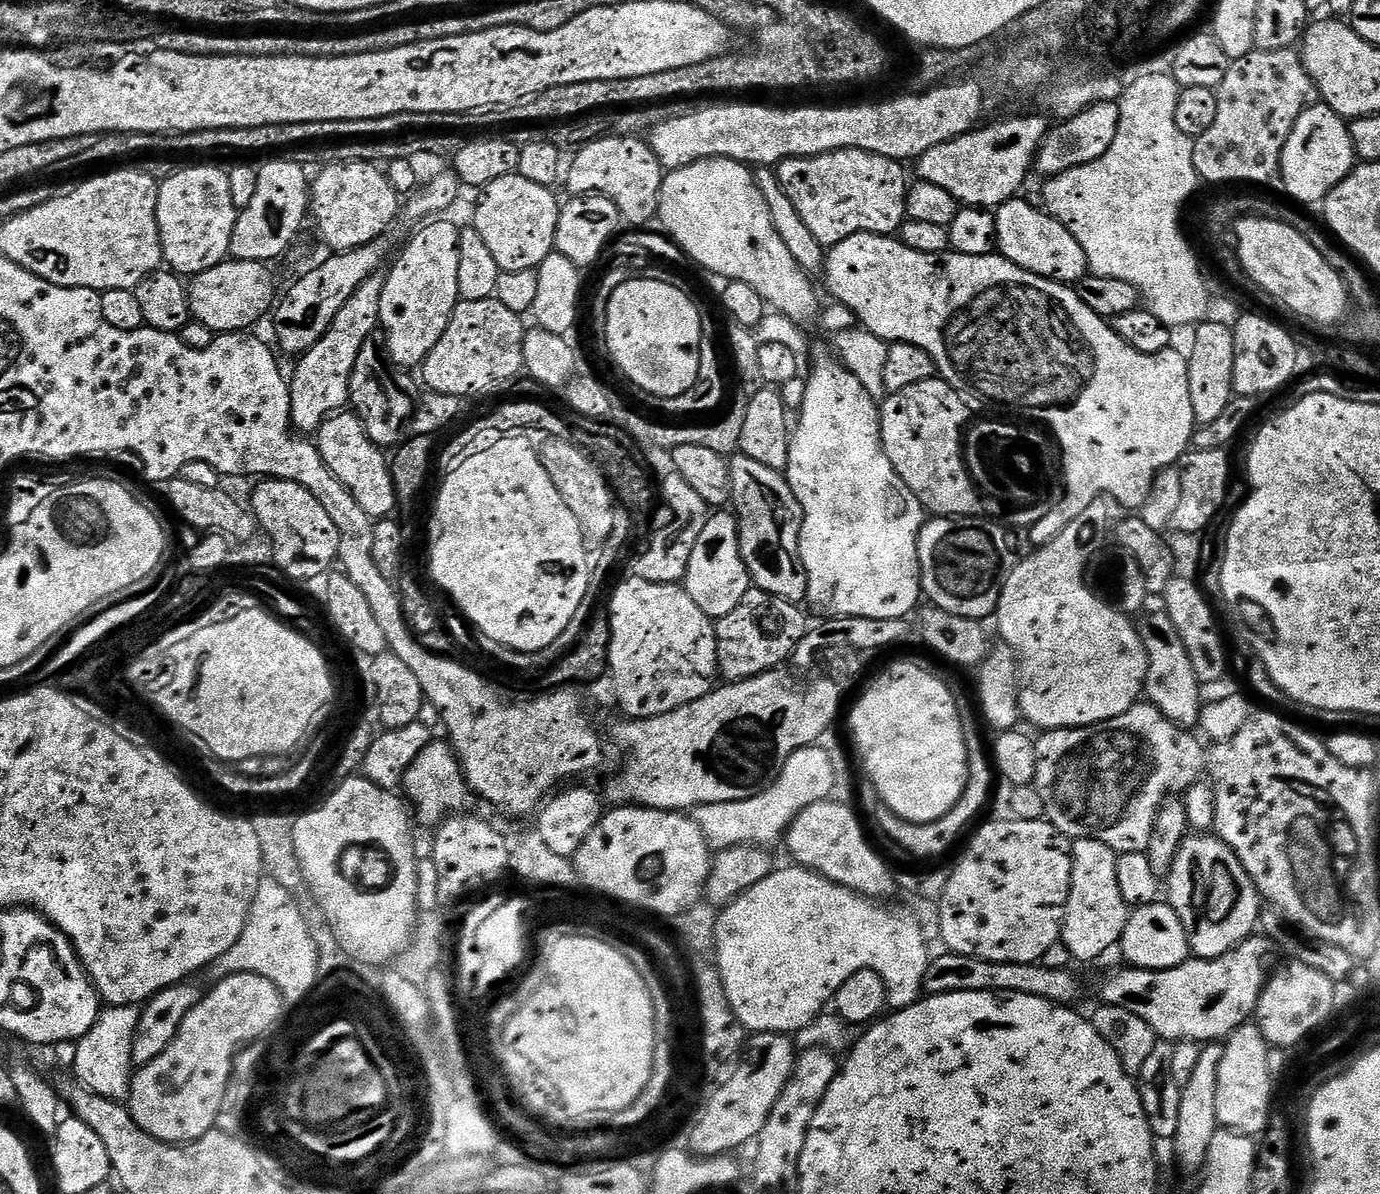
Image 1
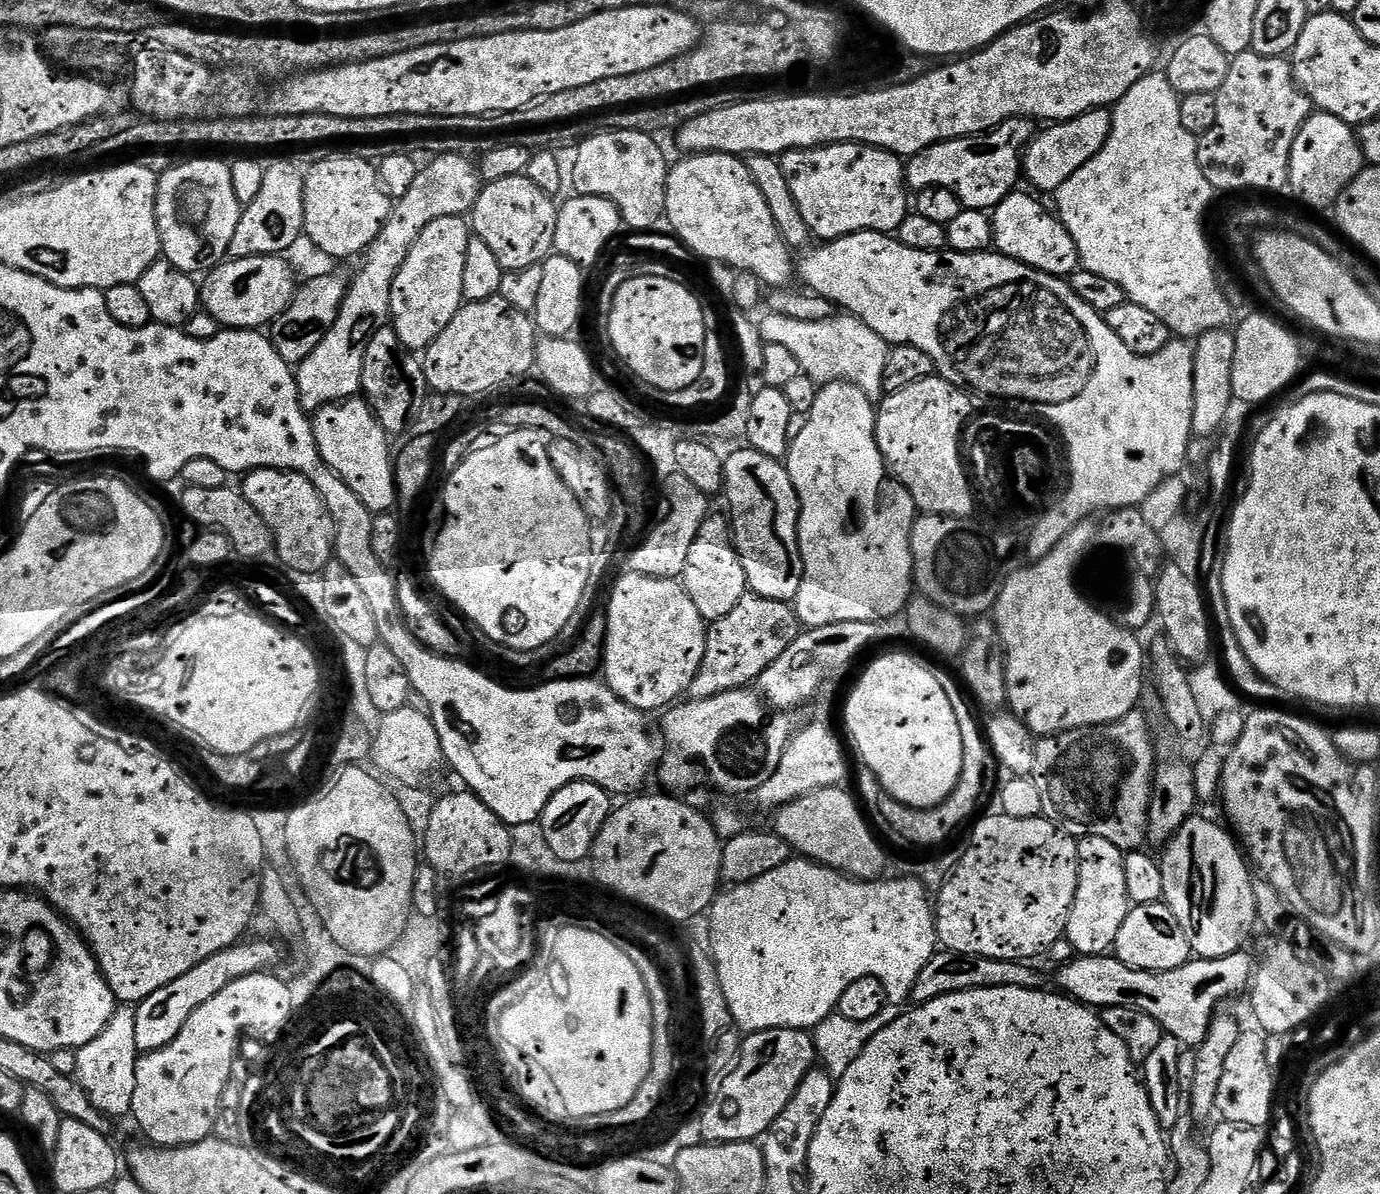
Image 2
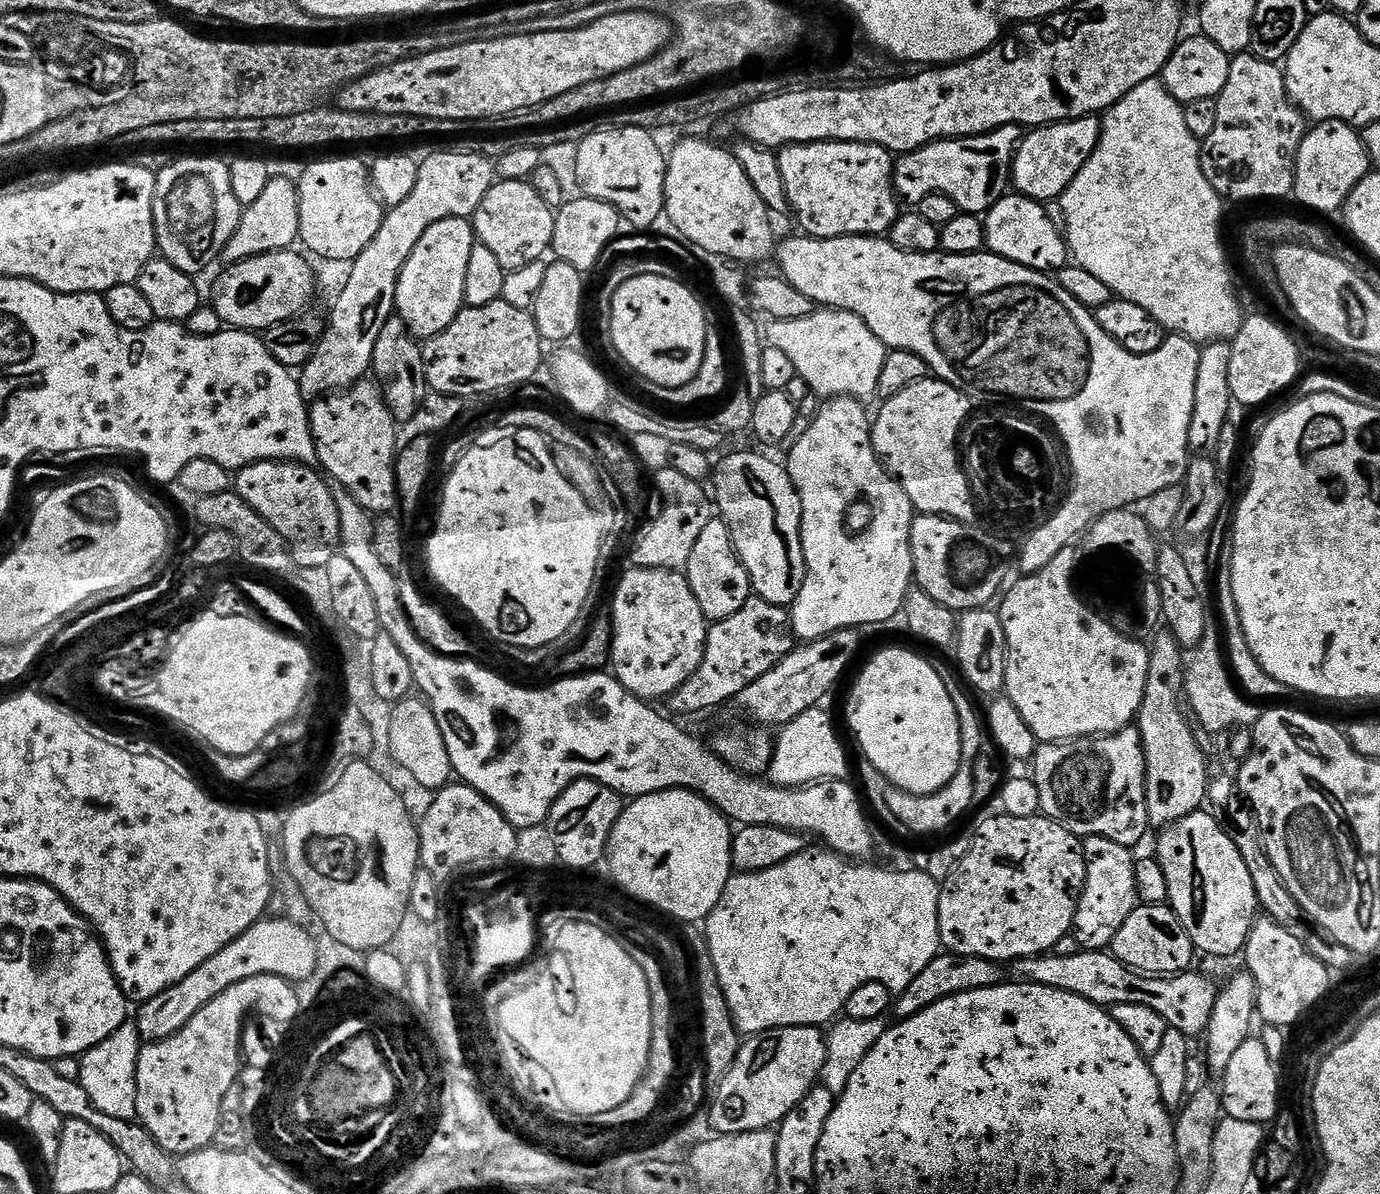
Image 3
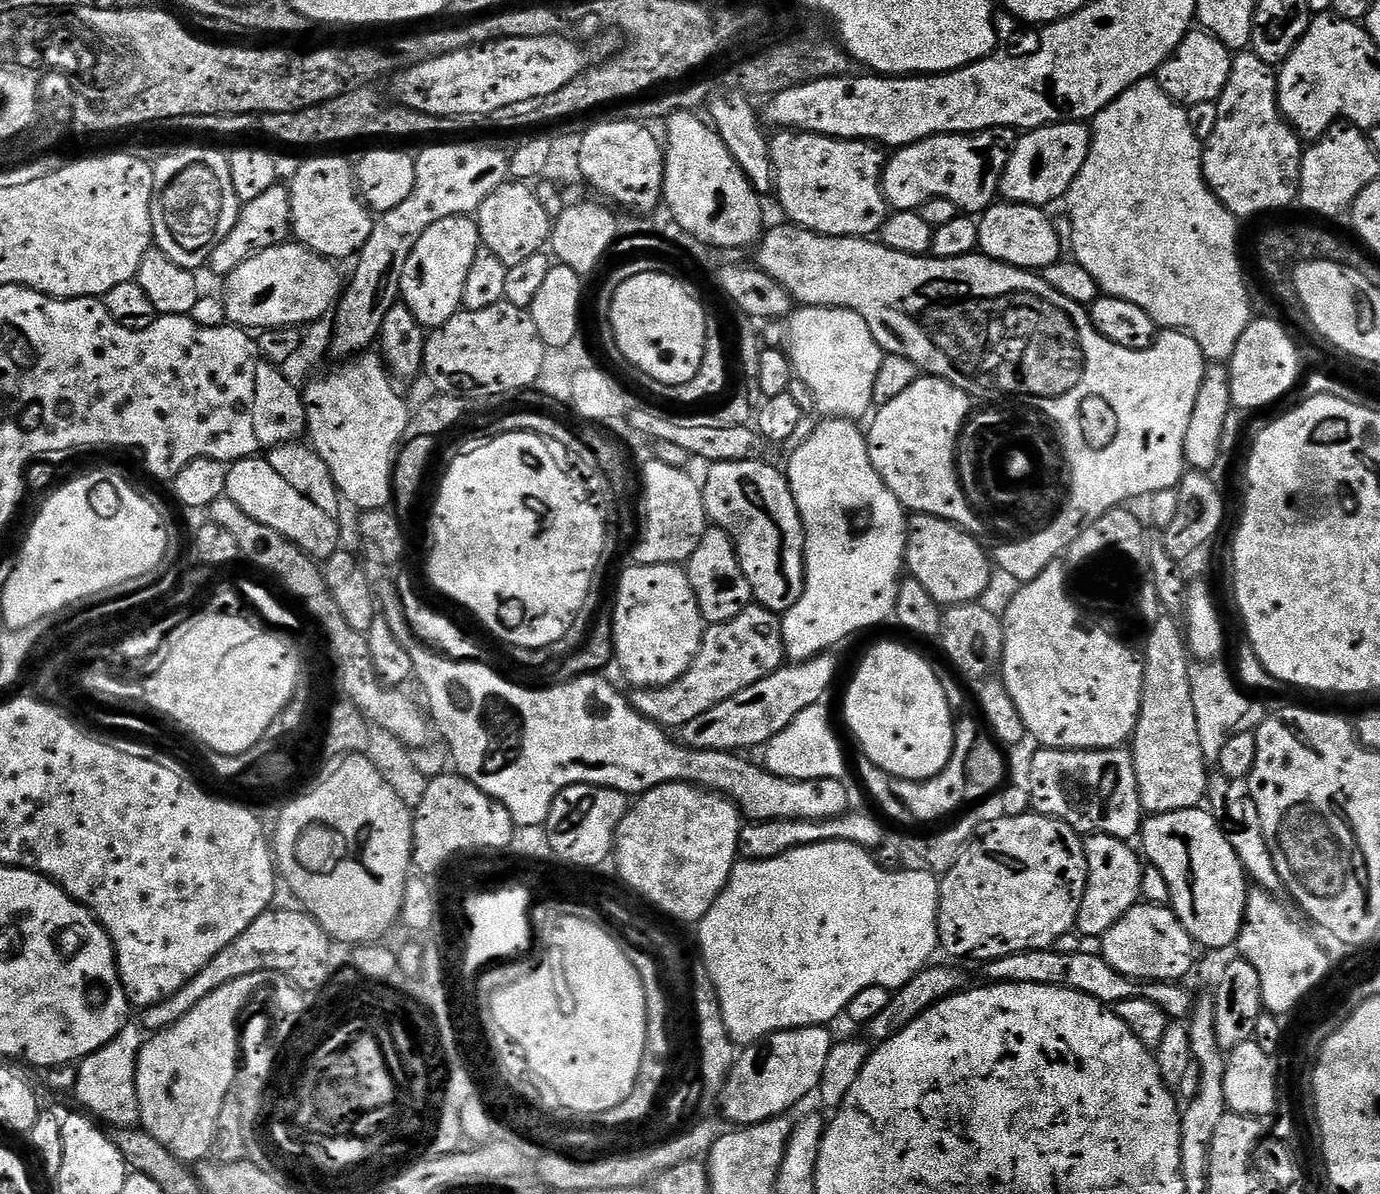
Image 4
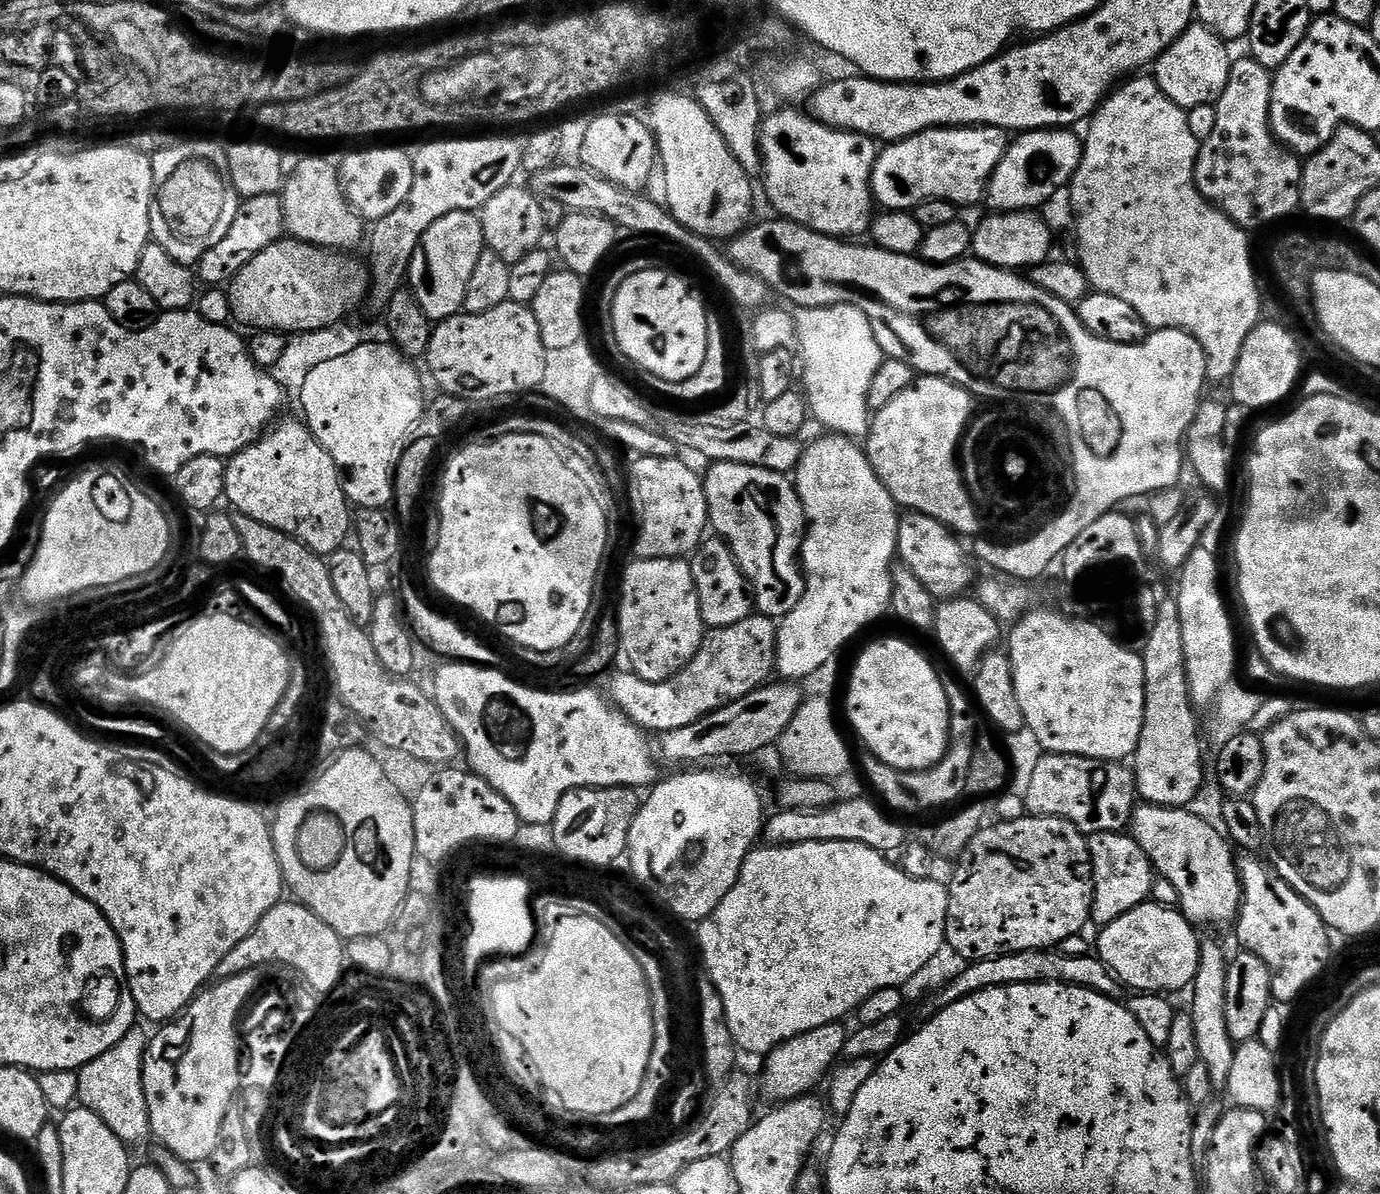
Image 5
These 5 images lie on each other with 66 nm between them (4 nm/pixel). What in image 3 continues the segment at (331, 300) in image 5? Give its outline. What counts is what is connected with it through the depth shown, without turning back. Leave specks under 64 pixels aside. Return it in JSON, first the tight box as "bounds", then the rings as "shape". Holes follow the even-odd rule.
{"bounds":[210,250,316,334],"shape":[[[296,250],[267,252],[237,264],[227,265],[223,270],[225,272],[217,278],[216,285],[212,288],[210,306],[218,314],[218,318],[222,318],[224,325],[232,330],[260,334],[266,328],[294,320],[307,309],[304,307],[311,302],[312,295],[316,292],[316,276],[312,273],[311,266],[296,253]]]}

